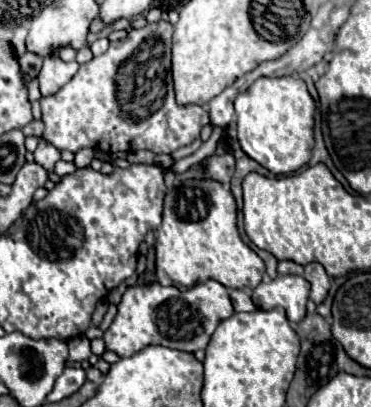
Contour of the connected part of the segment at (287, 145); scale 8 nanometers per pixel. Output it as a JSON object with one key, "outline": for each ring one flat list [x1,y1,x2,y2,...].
{"outline":[[259,78,235,100,237,136,243,152,273,174,291,174,311,160,316,104,301,78]]}

